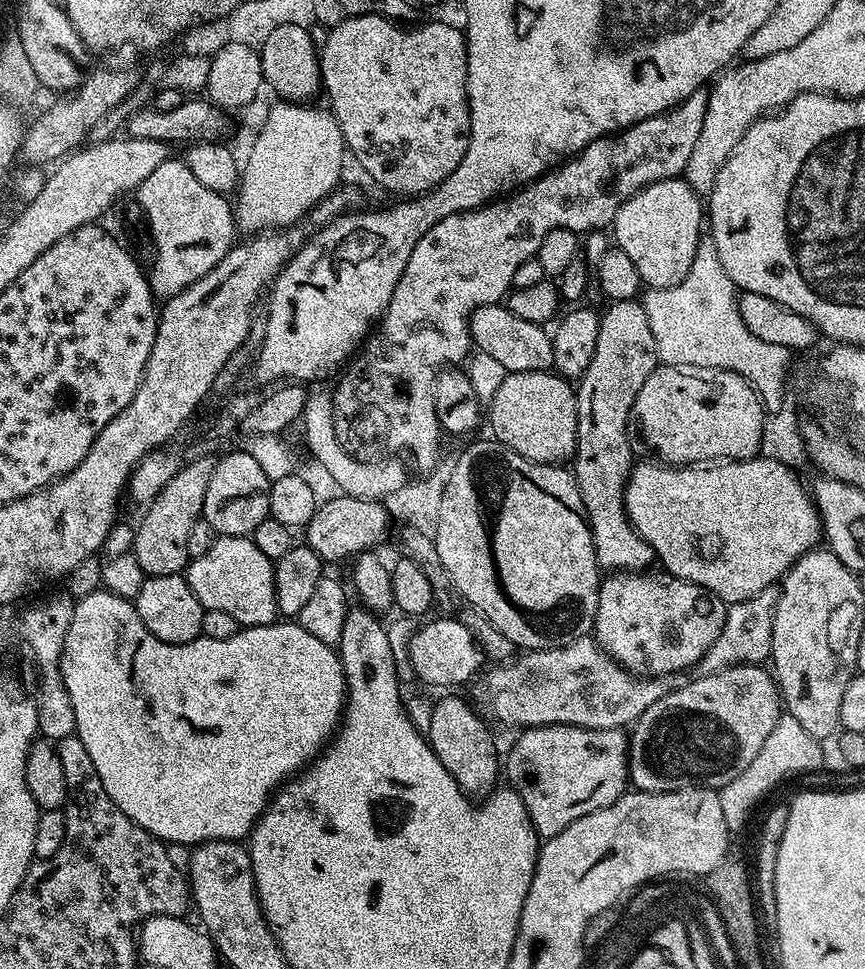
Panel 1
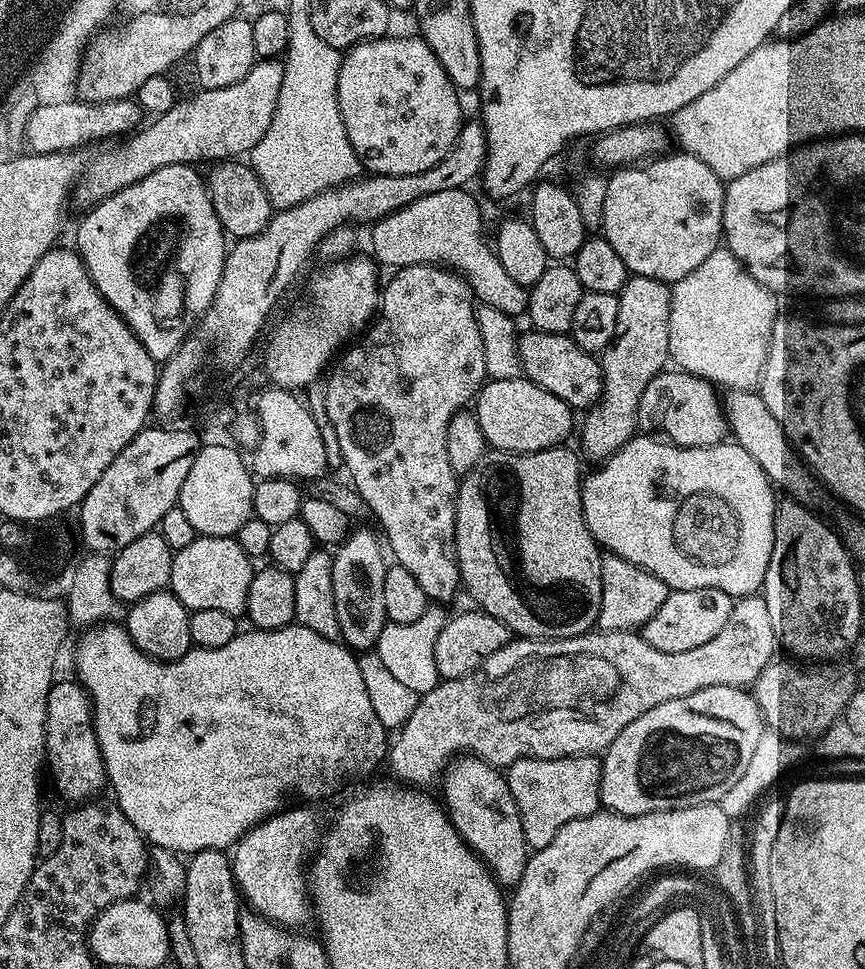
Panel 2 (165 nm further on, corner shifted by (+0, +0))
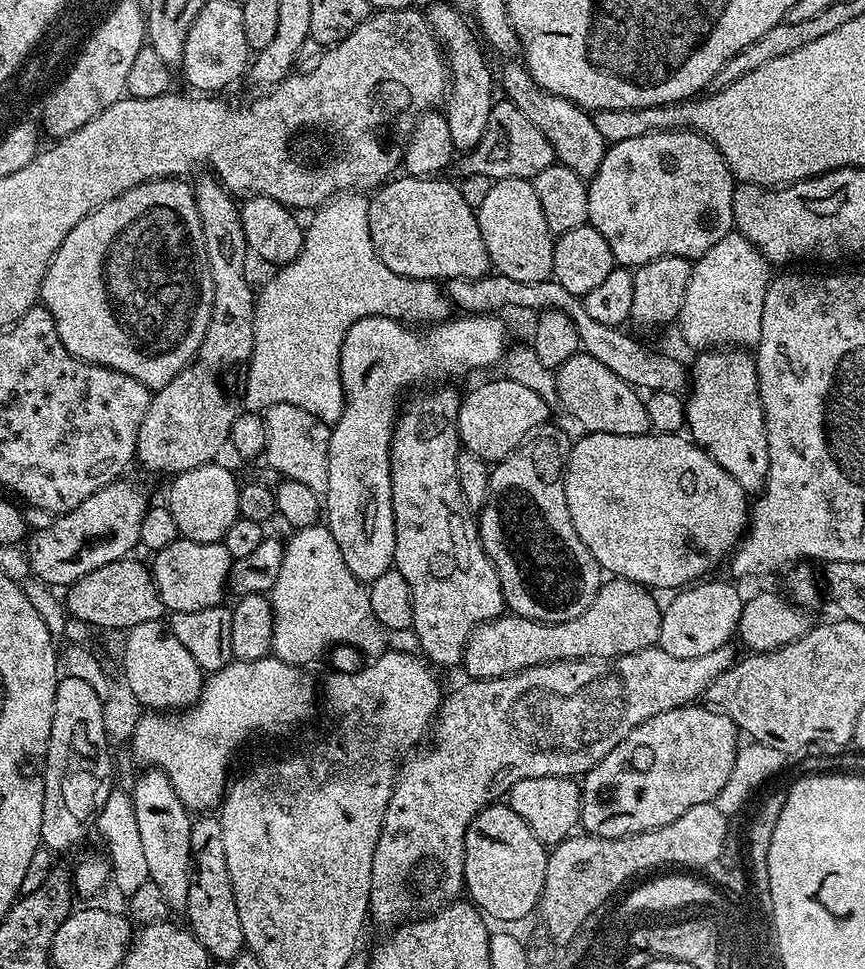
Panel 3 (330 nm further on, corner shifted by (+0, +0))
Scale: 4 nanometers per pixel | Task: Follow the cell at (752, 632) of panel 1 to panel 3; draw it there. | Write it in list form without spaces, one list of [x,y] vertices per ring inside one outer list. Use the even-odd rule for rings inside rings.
[[[731,643],[723,644],[718,650],[714,650],[710,654],[702,654],[702,658],[674,658],[674,654],[666,654],[666,650],[662,650],[659,646],[654,648],[647,648],[646,650],[638,650],[634,654],[626,654],[625,656],[619,656],[617,660],[555,660],[549,664],[539,664],[533,668],[527,668],[521,672],[512,672],[508,676],[499,676],[498,678],[490,678],[489,680],[473,680],[469,679],[468,684],[464,684],[461,688],[456,688],[452,693],[443,697],[440,705],[439,712],[436,713],[434,721],[434,731],[431,733],[430,741],[432,745],[429,746],[425,752],[417,751],[411,758],[403,761],[402,767],[399,769],[396,777],[396,784],[392,788],[390,794],[390,802],[386,806],[386,814],[384,815],[384,821],[382,822],[382,830],[378,834],[378,846],[374,846],[374,866],[372,867],[372,881],[370,882],[370,898],[368,899],[368,911],[371,919],[377,920],[380,924],[388,924],[387,926],[400,926],[405,922],[413,919],[414,914],[432,914],[437,910],[448,907],[457,899],[456,896],[465,891],[464,886],[464,835],[466,830],[470,826],[470,822],[478,815],[487,804],[497,803],[510,789],[514,786],[514,782],[522,782],[522,778],[546,778],[547,776],[570,776],[573,778],[583,777],[585,772],[595,766],[598,762],[602,762],[602,758],[606,758],[606,754],[610,754],[610,750],[614,750],[614,746],[618,746],[618,742],[622,742],[626,738],[626,734],[630,734],[630,730],[634,730],[642,722],[646,722],[646,718],[654,718],[654,714],[662,714],[666,710],[674,710],[675,708],[682,708],[691,705],[693,702],[699,701],[701,697],[705,695],[705,692],[711,683],[714,682],[720,674],[731,667],[738,660],[738,653],[732,649]]]

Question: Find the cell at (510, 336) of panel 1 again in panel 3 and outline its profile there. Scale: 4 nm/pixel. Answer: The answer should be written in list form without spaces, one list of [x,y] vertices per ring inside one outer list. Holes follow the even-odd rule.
[[[583,350],[578,351],[566,358],[564,365],[555,369],[555,374],[559,407],[565,408],[581,424],[584,432],[623,436],[649,435],[652,423],[645,397],[631,384],[618,378],[614,370],[602,366],[598,358],[588,355]]]

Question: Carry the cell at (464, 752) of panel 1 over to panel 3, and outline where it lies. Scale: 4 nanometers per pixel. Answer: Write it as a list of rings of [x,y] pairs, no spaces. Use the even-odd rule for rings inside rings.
[[[507,803],[487,804],[464,835],[464,886],[471,903],[489,921],[524,920],[537,911],[546,882],[549,849]]]

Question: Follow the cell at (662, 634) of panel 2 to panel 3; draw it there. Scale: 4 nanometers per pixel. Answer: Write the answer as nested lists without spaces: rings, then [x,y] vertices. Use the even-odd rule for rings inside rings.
[[[705,579],[677,591],[673,595],[676,597],[669,604],[663,605],[664,617],[658,646],[666,650],[666,654],[674,654],[674,658],[702,658],[702,654],[718,650],[737,635],[745,597],[740,596],[734,585],[712,579]]]

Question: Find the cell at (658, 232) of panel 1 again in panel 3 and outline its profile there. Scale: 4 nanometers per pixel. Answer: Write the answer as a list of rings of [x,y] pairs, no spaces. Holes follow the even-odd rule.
[[[677,130],[651,132],[642,138],[607,145],[598,170],[587,181],[588,223],[606,238],[617,265],[635,270],[654,258],[677,256],[693,262],[699,260],[714,242],[733,231],[732,190],[734,177],[722,154],[700,132]]]

